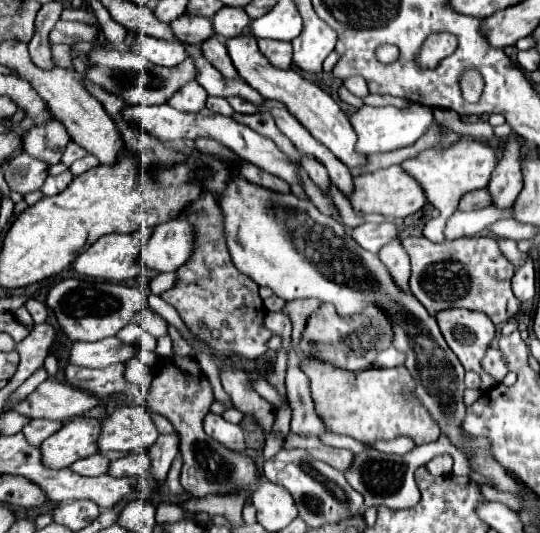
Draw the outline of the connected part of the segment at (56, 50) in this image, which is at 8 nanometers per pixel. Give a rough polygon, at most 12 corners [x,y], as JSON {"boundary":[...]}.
{"boundary":[[53,45],[55,67],[69,67],[69,47]]}

